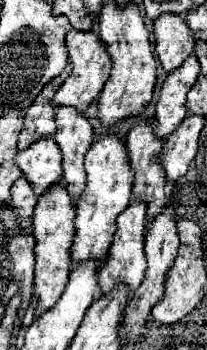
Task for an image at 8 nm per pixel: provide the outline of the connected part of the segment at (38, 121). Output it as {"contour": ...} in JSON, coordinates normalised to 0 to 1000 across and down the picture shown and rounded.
{"contour":[[[319,189],[290,217],[271,217],[251,234],[232,234],[232,246],[184,269],[174,291],[116,326],[116,377],[97,383],[87,429],[126,429],[135,417],[155,417],[155,406],[174,406],[213,389],[271,383],[271,349],[261,349],[271,320],[251,309],[251,280],[271,269],[271,257],[300,246],[300,234],[329,223],[338,200],[348,194]]]}

